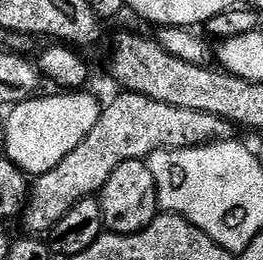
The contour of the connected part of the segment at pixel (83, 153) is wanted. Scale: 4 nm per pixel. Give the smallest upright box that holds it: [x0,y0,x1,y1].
[25,92,232,235]

